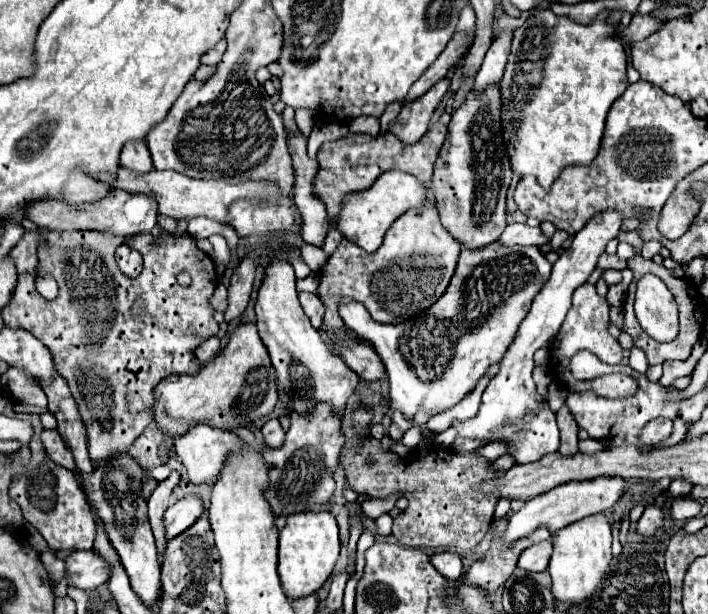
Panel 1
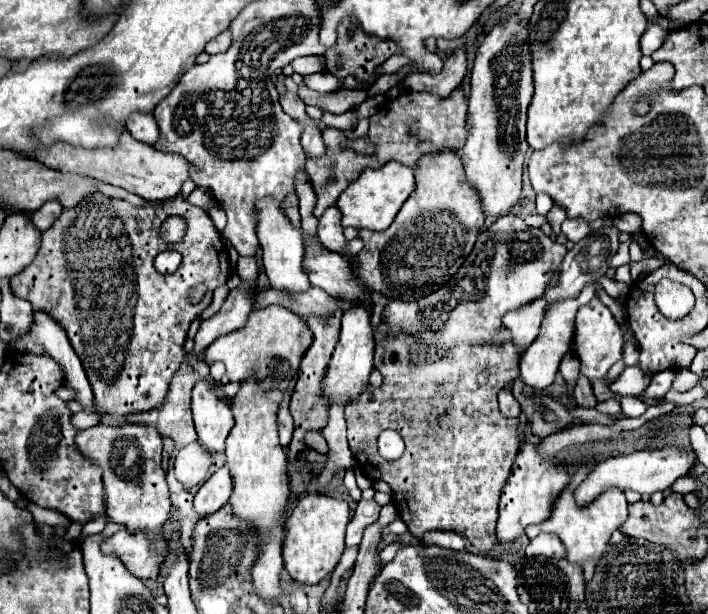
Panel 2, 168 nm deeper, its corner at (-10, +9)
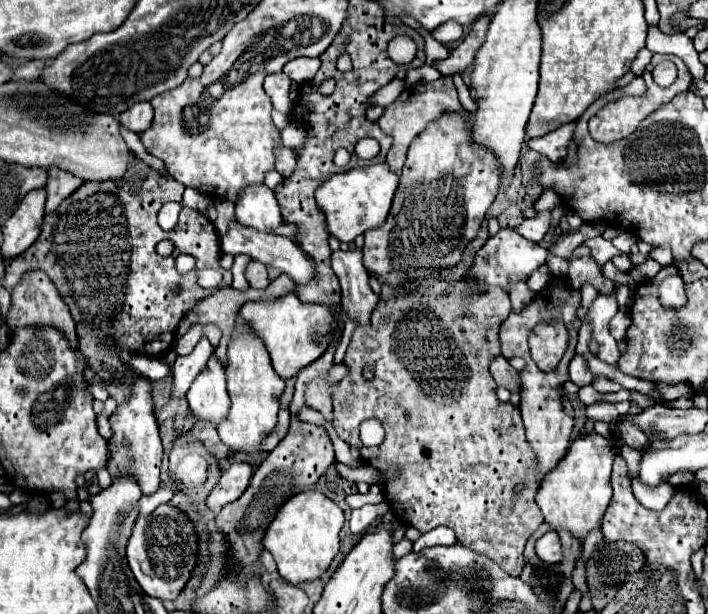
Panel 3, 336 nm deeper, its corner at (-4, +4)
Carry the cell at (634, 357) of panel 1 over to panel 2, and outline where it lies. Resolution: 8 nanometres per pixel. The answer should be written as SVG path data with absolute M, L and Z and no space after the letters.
M630 365L622 371L622 375L610 383L610 391L620 395L620 397L626 397L626 395L632 395L632 397L638 397L644 389L646 389L646 379L644 379L644 373L640 371L638 365Z

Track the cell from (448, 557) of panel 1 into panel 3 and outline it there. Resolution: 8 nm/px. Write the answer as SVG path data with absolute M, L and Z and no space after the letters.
M438 526L438 528L430 530L430 532L422 534L422 536L414 542L414 552L420 552L420 550L424 550L424 548L428 548L428 546L438 546L438 544L442 544L442 546L452 546L452 544L456 544L454 532L452 532L450 528L446 528L446 526Z

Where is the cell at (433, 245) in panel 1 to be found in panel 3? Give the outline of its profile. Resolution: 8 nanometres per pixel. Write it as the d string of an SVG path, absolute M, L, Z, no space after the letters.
M460 114L440 116L440 120L428 124L426 132L422 132L422 136L410 144L386 222L364 234L364 266L390 286L402 286L406 280L424 278L432 272L452 268L460 260L466 244L476 238L486 210L498 194L498 188L498 160L494 160L494 152L486 152L486 148L474 148L474 144L470 144L470 122Z

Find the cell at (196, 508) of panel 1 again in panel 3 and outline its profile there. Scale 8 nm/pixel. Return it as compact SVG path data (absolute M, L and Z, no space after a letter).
M236 460L232 462L224 472L216 488L212 490L208 498L208 508L214 512L220 512L226 504L238 500L242 492L248 488L250 478L254 474L254 464L246 464L246 460Z

